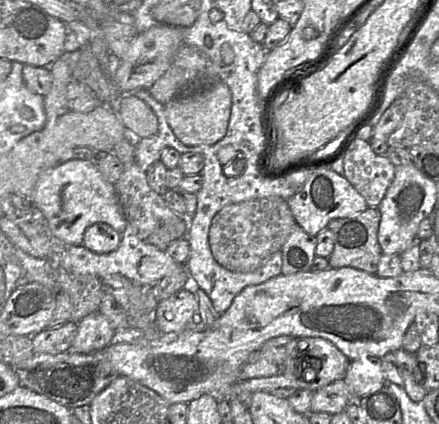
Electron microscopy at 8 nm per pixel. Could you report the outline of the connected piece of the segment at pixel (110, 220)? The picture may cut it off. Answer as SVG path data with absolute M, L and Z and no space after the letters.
M66 161L44 171L29 199L44 215L52 234L68 244L82 245L85 230L95 223L108 224L120 234L126 231L114 183L104 179L93 161Z

